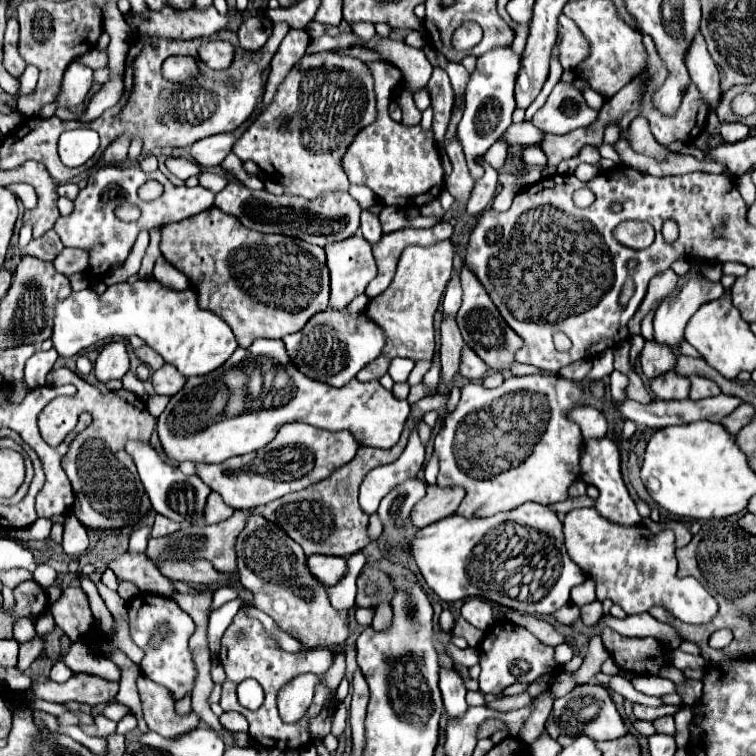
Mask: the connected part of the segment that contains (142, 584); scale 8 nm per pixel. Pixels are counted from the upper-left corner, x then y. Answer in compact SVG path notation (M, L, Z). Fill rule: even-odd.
M124 553L124 555L116 557L114 561L110 561L108 569L112 569L118 579L136 583L140 591L156 593L162 597L176 595L176 587L172 585L172 581L168 577L164 577L160 573L160 569L156 565L152 565L152 561L144 553L142 555Z

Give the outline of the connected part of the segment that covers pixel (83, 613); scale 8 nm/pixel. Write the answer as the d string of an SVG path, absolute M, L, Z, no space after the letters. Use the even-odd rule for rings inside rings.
M80 587L64 589L56 605L50 607L56 625L72 639L78 641L82 635L94 629L94 615L88 605L88 597Z

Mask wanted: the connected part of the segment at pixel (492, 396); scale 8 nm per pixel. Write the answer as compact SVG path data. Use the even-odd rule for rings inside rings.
M506 375L506 381L496 389L486 389L480 383L466 383L460 403L452 415L444 419L444 429L436 435L436 453L440 459L438 485L462 487L466 491L464 503L456 515L490 517L502 511L512 511L528 501L550 505L568 499L568 487L580 477L580 427L568 421L566 413L582 399L582 389L558 375Z

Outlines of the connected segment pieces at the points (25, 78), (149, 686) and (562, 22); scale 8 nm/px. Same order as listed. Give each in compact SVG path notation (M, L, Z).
M28 65L28 67L24 69L24 73L20 75L20 79L18 79L18 83L20 83L20 87L18 87L18 97L26 97L26 95L34 93L36 81L38 81L38 69L32 67L32 65Z
M144 675L138 679L138 693L142 699L142 713L150 731L174 739L198 727L200 717L196 713L178 715L174 711L174 699L168 695L168 689L156 685Z
M566 15L558 19L558 35L560 35L560 63L564 69L574 71L584 57L588 57L588 41L580 33L578 25Z

